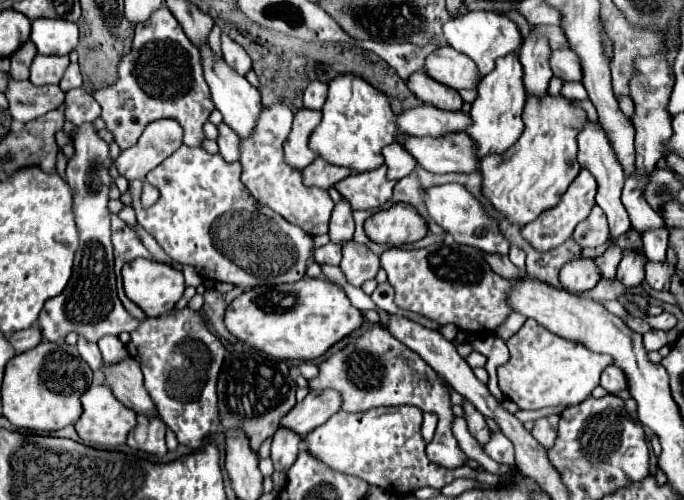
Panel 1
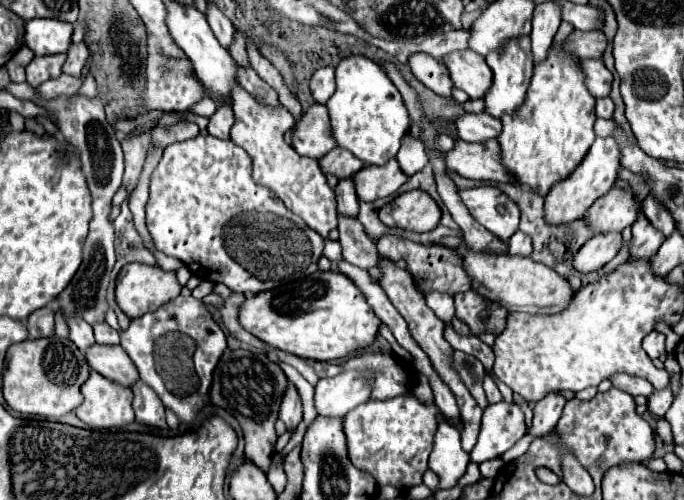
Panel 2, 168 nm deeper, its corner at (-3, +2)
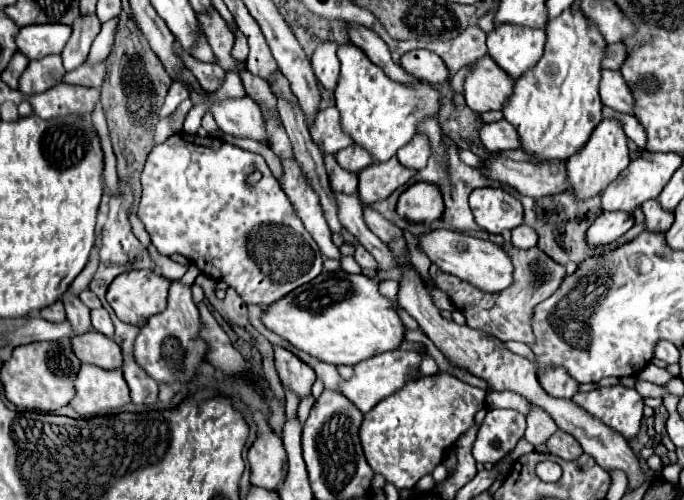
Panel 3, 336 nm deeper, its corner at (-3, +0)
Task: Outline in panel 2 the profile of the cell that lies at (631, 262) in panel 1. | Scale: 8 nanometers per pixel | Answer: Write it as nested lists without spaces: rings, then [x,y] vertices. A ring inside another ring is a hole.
[[[638,214],[638,220],[632,226],[632,258],[652,258],[664,240],[664,234],[660,234],[644,214]]]

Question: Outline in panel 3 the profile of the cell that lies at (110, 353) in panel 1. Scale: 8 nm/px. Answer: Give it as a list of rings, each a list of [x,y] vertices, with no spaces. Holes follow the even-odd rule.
[[[100,308],[100,310],[92,310],[92,326],[96,332],[108,336],[108,338],[114,338],[114,324],[106,312],[106,308]]]

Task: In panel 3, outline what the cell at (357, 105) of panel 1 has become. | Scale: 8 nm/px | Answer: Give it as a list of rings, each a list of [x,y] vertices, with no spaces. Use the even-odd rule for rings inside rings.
[[[344,44],[338,48],[338,60],[342,64],[340,80],[334,90],[334,102],[340,112],[342,130],[354,140],[354,144],[362,146],[370,152],[376,162],[390,160],[412,136],[416,134],[416,120],[428,112],[428,116],[436,116],[438,112],[438,92],[422,82],[416,84],[416,92],[412,88],[404,88],[384,76],[384,72],[364,56],[354,44]]]

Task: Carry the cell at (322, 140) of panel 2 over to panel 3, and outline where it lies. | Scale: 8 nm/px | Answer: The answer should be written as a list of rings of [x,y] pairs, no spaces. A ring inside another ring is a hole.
[[[334,106],[316,114],[316,120],[310,126],[310,136],[322,154],[336,154],[352,144],[352,138],[344,136],[340,130],[340,114]]]

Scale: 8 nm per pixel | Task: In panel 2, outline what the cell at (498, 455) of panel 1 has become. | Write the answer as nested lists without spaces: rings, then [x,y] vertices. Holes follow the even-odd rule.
[[[490,404],[484,410],[480,436],[470,452],[470,460],[480,464],[484,460],[500,458],[506,450],[510,450],[522,436],[526,434],[524,412],[518,404]]]

